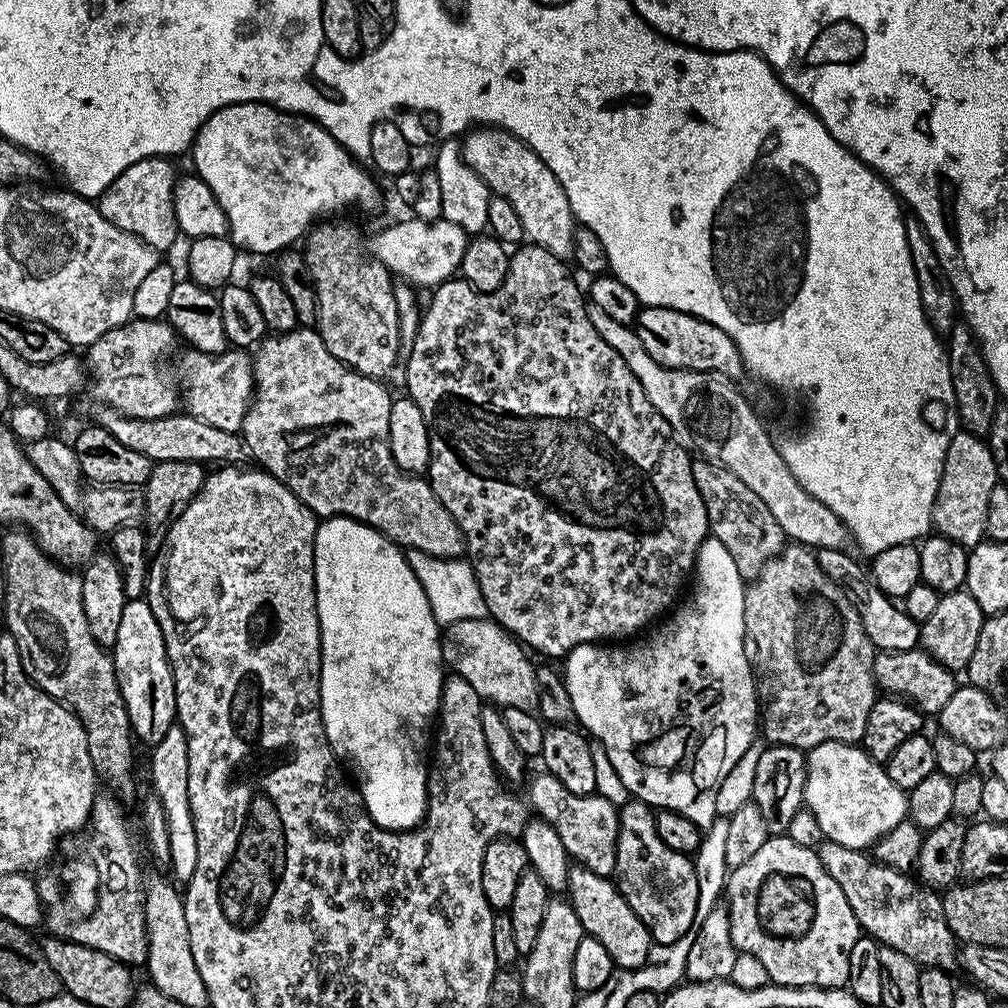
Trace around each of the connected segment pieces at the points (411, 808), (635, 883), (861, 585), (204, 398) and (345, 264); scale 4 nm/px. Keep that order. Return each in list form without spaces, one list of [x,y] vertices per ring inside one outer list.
[[[333,516],[325,519],[317,527],[314,542],[314,578],[316,609],[320,623],[320,713],[328,744],[337,758],[352,763],[352,768],[356,771],[355,783],[358,785],[360,797],[364,800],[364,809],[368,811],[374,823],[388,832],[407,832],[423,821],[424,812],[428,809],[429,748],[434,736],[434,721],[440,710],[440,695],[446,679],[446,665],[440,649],[441,625],[437,624],[430,610],[430,602],[426,602],[426,590],[422,590],[422,582],[418,582],[418,578],[414,578],[414,570],[410,570],[407,555],[381,532],[368,524],[350,520],[347,516]]]
[[[629,799],[619,805],[618,854],[614,883],[626,898],[630,910],[642,918],[657,944],[668,945],[682,938],[694,921],[698,906],[698,878],[696,865],[678,850],[670,850],[662,838],[658,838],[656,812],[641,800]]]
[[[822,548],[816,552],[818,566],[827,576],[835,578],[842,585],[850,602],[858,610],[858,618],[862,618],[862,630],[866,630],[866,638],[877,652],[905,652],[917,647],[920,643],[920,624],[904,612],[903,607],[893,597],[886,595],[871,578],[871,575],[860,573],[860,564],[848,557],[844,550]]]
[[[229,350],[219,356],[207,356],[205,352],[185,351],[180,360],[184,371],[184,388],[182,384],[182,404],[187,415],[197,416],[218,430],[239,433],[244,426],[248,405],[254,399],[254,381],[252,378],[253,357],[244,350]]]
[[[336,222],[317,223],[309,231],[302,248],[304,261],[308,263],[308,273],[312,275],[312,285],[316,288],[318,310],[315,327],[322,342],[326,342],[326,350],[330,350],[330,354],[334,354],[334,358],[341,360],[346,367],[360,372],[363,376],[384,378],[395,366],[396,359],[401,359],[402,356],[394,277],[387,268],[369,259],[366,255],[365,241],[364,244],[360,241],[359,234],[350,225],[332,223]]]

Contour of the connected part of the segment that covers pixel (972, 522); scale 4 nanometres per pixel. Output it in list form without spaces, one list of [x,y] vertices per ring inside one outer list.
[[[957,430],[946,450],[938,494],[934,498],[932,528],[963,548],[975,548],[985,539],[986,505],[990,499],[990,490],[994,490],[997,482],[994,454],[988,449],[987,443],[981,437]]]

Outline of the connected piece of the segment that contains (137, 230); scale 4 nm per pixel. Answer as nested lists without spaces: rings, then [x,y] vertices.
[[[153,158],[134,162],[98,197],[98,207],[102,218],[106,218],[114,226],[147,244],[155,250],[159,244],[171,249],[175,245],[178,229],[174,214],[174,190],[178,172],[172,169],[173,161],[168,158]]]

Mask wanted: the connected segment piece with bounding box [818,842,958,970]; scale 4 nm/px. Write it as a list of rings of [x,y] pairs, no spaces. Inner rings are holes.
[[[825,842],[818,851],[826,874],[838,882],[846,902],[850,902],[850,910],[854,910],[854,918],[877,944],[898,950],[921,966],[945,970],[957,967],[958,941],[948,928],[939,891],[921,886],[909,873],[880,864],[858,848]]]

